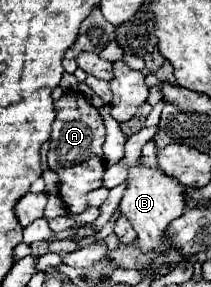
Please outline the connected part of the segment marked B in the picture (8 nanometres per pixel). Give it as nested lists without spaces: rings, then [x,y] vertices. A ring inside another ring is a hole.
[[[136,162],[132,166],[128,166],[128,178],[126,178],[126,190],[124,196],[120,200],[120,214],[126,216],[132,224],[132,228],[138,234],[138,242],[140,248],[144,250],[156,250],[160,252],[160,260],[156,260],[156,264],[152,266],[160,266],[160,264],[176,264],[182,260],[182,256],[178,252],[166,252],[166,244],[162,242],[162,232],[164,228],[178,216],[182,216],[184,212],[184,188],[178,184],[176,178],[164,174],[162,170],[154,170],[150,166],[146,166],[144,162]]]

